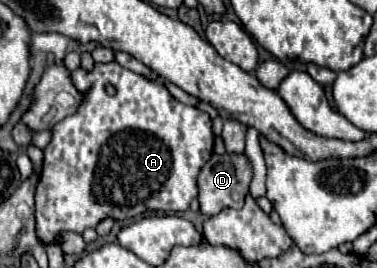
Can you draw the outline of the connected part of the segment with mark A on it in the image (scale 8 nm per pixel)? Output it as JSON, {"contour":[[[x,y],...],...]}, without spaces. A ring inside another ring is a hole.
{"contour":[[[116,61],[94,63],[92,71],[78,67],[70,71],[70,77],[78,91],[88,91],[88,99],[74,115],[52,127],[52,139],[44,149],[44,165],[35,192],[36,231],[40,241],[52,243],[62,231],[82,233],[88,227],[96,227],[104,217],[136,219],[158,211],[186,211],[198,195],[196,177],[200,167],[210,159],[214,147],[208,113],[176,101],[164,83],[124,69]],[[106,85],[112,85],[116,93],[108,95]]]}

